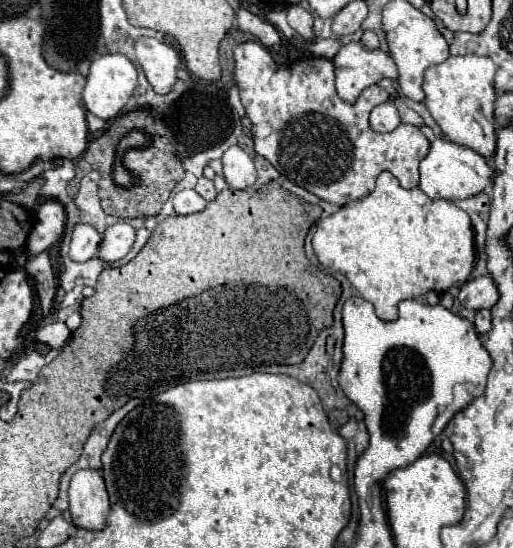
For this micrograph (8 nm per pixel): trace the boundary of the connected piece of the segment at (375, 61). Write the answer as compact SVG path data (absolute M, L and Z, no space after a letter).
M349 42L331 58L335 66L337 94L345 102L355 102L361 90L377 84L381 78L397 80L397 66L387 52L365 50L359 42Z

